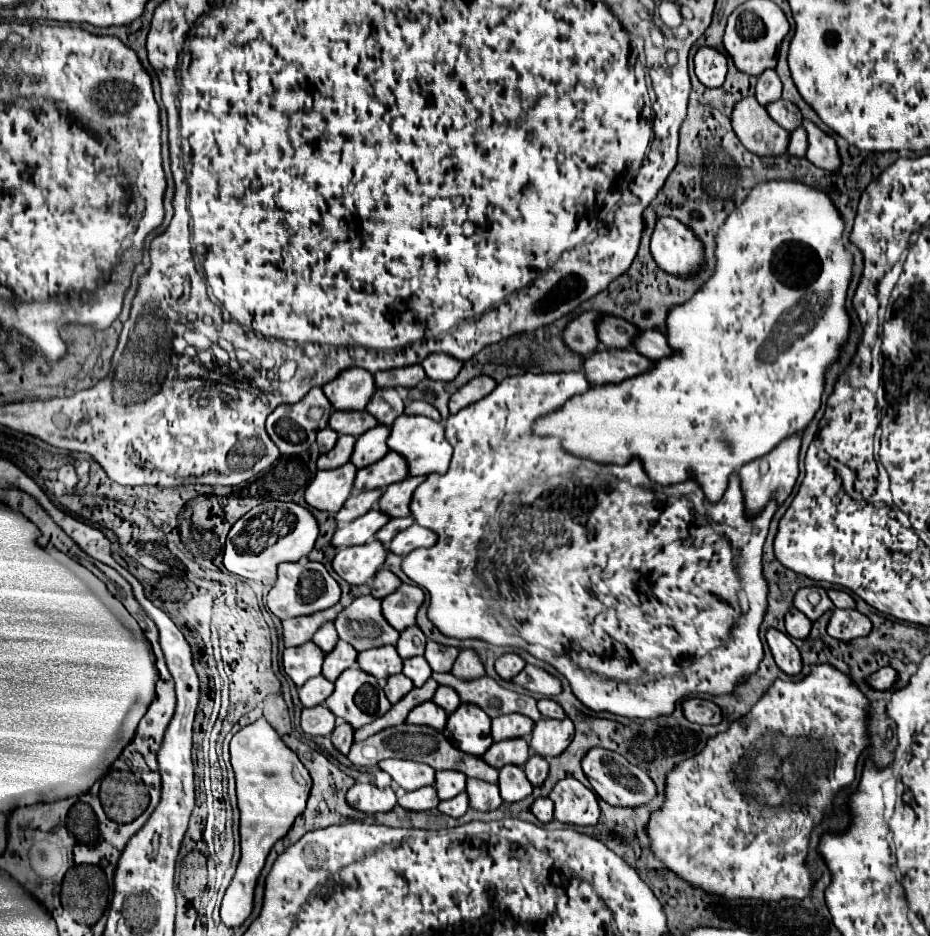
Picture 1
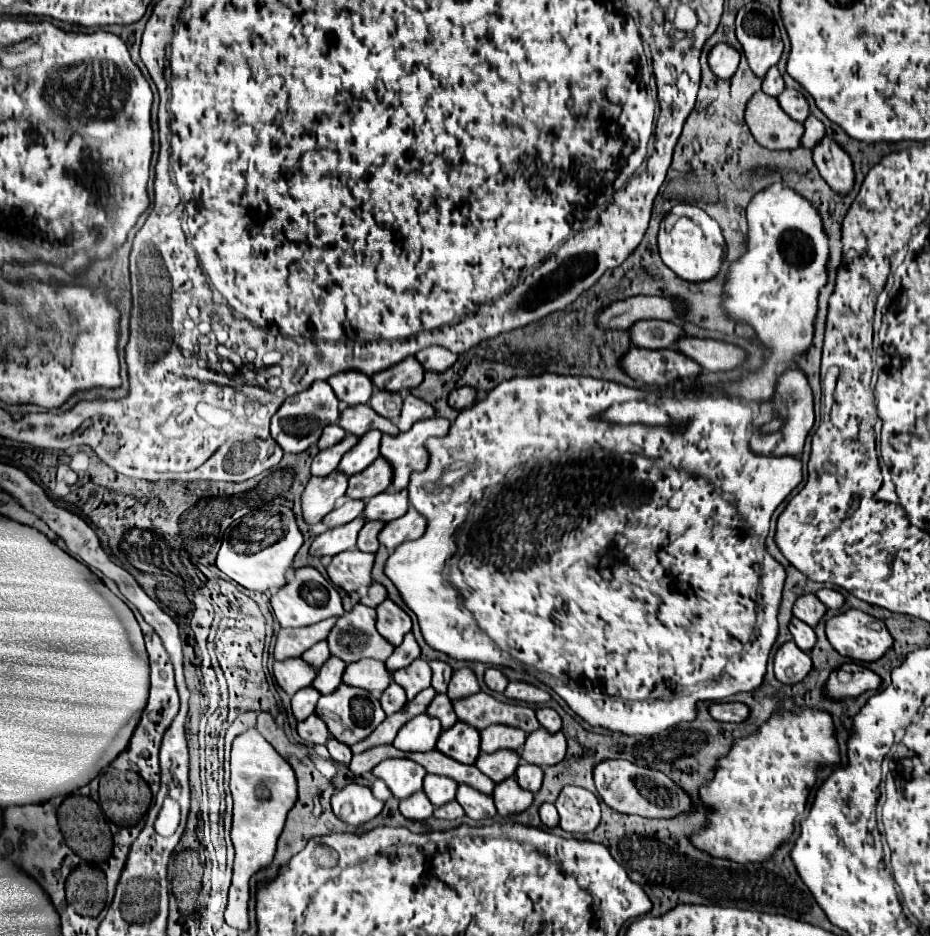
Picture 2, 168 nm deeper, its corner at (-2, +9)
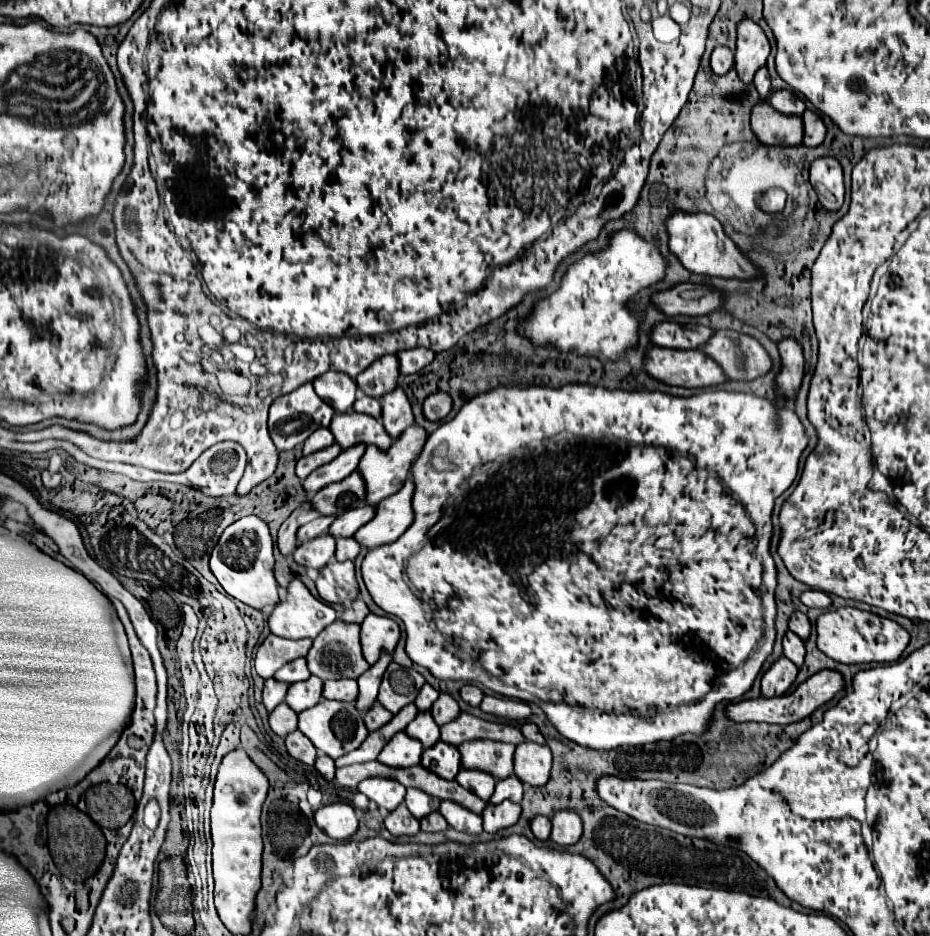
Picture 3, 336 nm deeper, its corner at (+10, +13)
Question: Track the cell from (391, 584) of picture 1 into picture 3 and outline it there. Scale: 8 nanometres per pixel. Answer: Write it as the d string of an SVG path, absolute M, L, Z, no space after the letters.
M357 599L355 603L351 603L351 607L349 609L345 609L345 613L343 613L343 621L355 621L355 623L361 623L363 619L365 619L365 615L369 613L369 609L367 609L367 605L365 605L365 601L363 599Z

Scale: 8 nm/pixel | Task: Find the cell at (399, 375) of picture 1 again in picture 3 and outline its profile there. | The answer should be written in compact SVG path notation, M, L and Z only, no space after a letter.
M387 355L375 361L375 365L369 365L359 377L355 379L359 389L367 393L369 397L383 397L391 389L399 385L399 361L397 355Z

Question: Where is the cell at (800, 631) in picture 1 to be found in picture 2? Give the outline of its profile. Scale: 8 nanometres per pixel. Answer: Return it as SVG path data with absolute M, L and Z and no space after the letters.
M793 617L793 619L791 619L791 625L789 625L789 631L791 631L791 635L793 635L795 645L797 645L801 651L809 653L809 651L815 647L817 637L815 637L815 631L813 631L809 625L803 625L799 619Z

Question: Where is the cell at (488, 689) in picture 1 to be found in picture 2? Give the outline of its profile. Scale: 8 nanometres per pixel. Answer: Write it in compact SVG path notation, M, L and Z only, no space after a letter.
M477 693L465 697L465 701L455 701L453 705L459 721L483 731L491 725L509 725L523 729L527 735L539 729L535 711L525 703L503 703L487 693Z

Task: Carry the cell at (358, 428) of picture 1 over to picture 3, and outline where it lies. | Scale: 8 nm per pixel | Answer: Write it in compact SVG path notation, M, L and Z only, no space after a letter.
M347 411L347 413L335 413L331 425L329 425L335 441L345 449L355 443L365 445L377 445L379 449L389 449L393 443L391 437L387 437L387 431L383 429L383 423L379 423L373 417Z

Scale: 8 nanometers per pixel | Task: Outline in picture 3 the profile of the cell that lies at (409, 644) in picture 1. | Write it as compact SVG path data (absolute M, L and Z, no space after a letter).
M383 653L383 657L373 665L369 667L357 681L359 681L359 697L357 697L357 707L361 711L367 711L375 699L377 699L377 691L379 691L379 685L381 685L381 677L385 673L385 669L389 667L389 663L393 661L393 655L391 653Z

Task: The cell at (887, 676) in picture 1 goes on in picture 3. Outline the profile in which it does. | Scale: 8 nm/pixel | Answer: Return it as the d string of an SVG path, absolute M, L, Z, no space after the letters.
M821 669L819 673L815 673L815 677L809 677L807 681L803 681L793 693L789 695L781 695L781 697L759 697L759 699L745 699L739 703L729 703L725 707L725 715L733 721L765 721L765 723L779 723L779 725L789 725L795 723L803 717L809 717L817 707L825 705L827 701L831 701L839 691L845 689L845 679L839 671L833 669Z

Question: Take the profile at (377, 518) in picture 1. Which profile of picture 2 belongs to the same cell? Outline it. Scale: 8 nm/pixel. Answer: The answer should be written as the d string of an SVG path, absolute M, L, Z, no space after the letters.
M357 517L355 521L347 523L347 525L341 525L339 529L329 529L325 533L321 533L319 537L315 537L315 541L311 543L311 549L309 549L309 555L313 557L335 557L343 551L349 551L349 549L355 549L355 543L357 543L357 533L359 529L365 525L363 517Z

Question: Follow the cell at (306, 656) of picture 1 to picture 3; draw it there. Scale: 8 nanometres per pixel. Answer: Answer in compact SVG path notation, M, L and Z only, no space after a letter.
M275 677L265 681L265 689L263 689L263 703L267 707L267 711L273 711L287 695L289 685L283 685L283 681L275 681Z

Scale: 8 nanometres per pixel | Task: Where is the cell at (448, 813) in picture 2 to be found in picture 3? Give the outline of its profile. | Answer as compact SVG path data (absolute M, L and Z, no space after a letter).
M435 811L435 813L429 813L427 817L423 817L421 821L421 831L445 831L449 825L447 825L447 819Z

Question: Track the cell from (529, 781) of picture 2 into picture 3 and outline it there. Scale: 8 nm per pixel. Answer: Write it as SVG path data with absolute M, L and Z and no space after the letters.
M511 775L511 777L507 777L507 781L497 781L495 793L489 801L499 803L499 801L505 801L505 799L511 799L511 801L519 803L521 797L523 797L523 783L519 781L519 777Z

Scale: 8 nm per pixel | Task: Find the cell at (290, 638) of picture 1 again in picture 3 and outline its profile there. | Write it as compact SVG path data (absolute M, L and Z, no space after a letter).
M269 633L257 649L253 667L255 667L257 675L261 675L263 679L269 679L287 661L307 655L311 643L313 641L307 637L305 639L283 639L283 637Z

